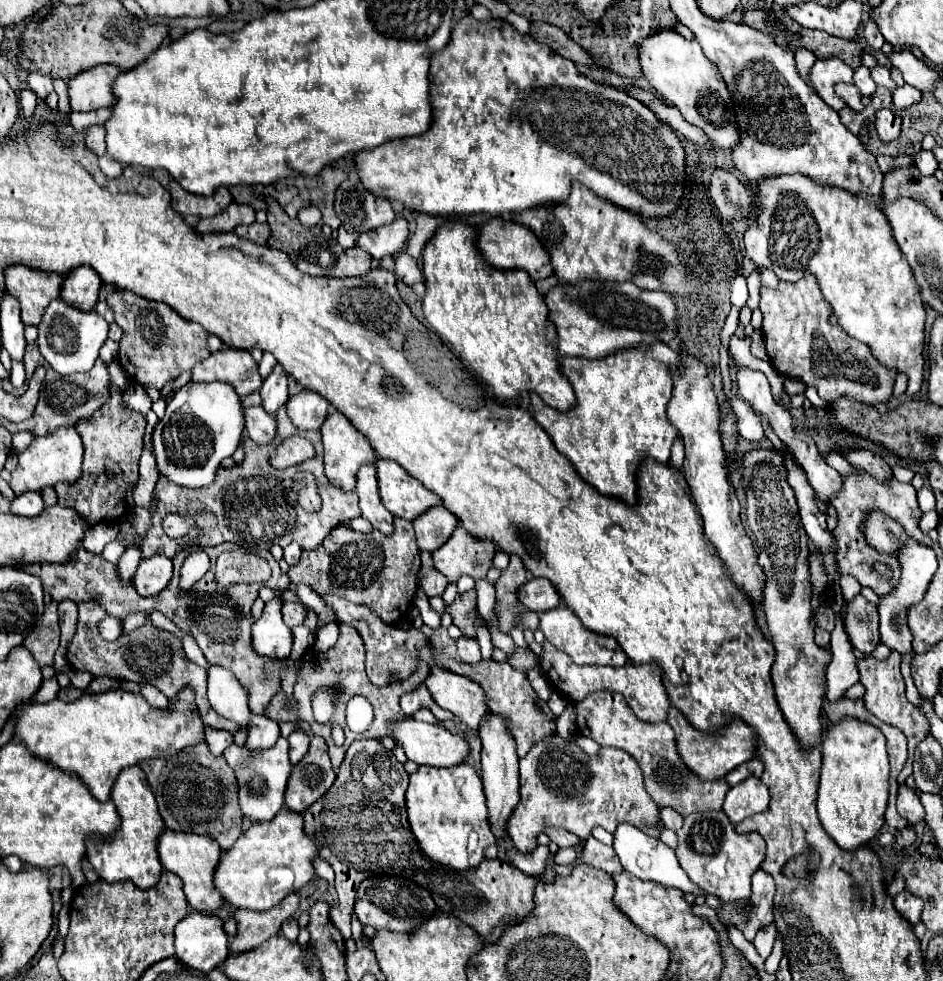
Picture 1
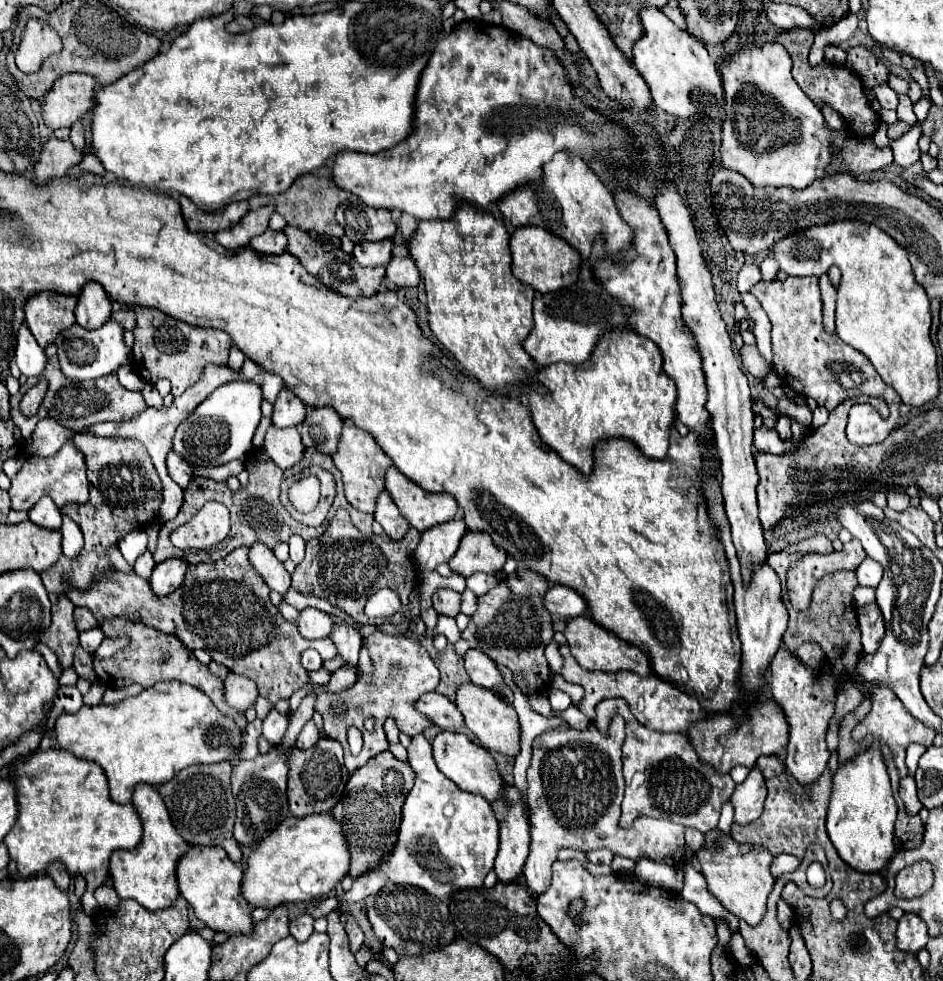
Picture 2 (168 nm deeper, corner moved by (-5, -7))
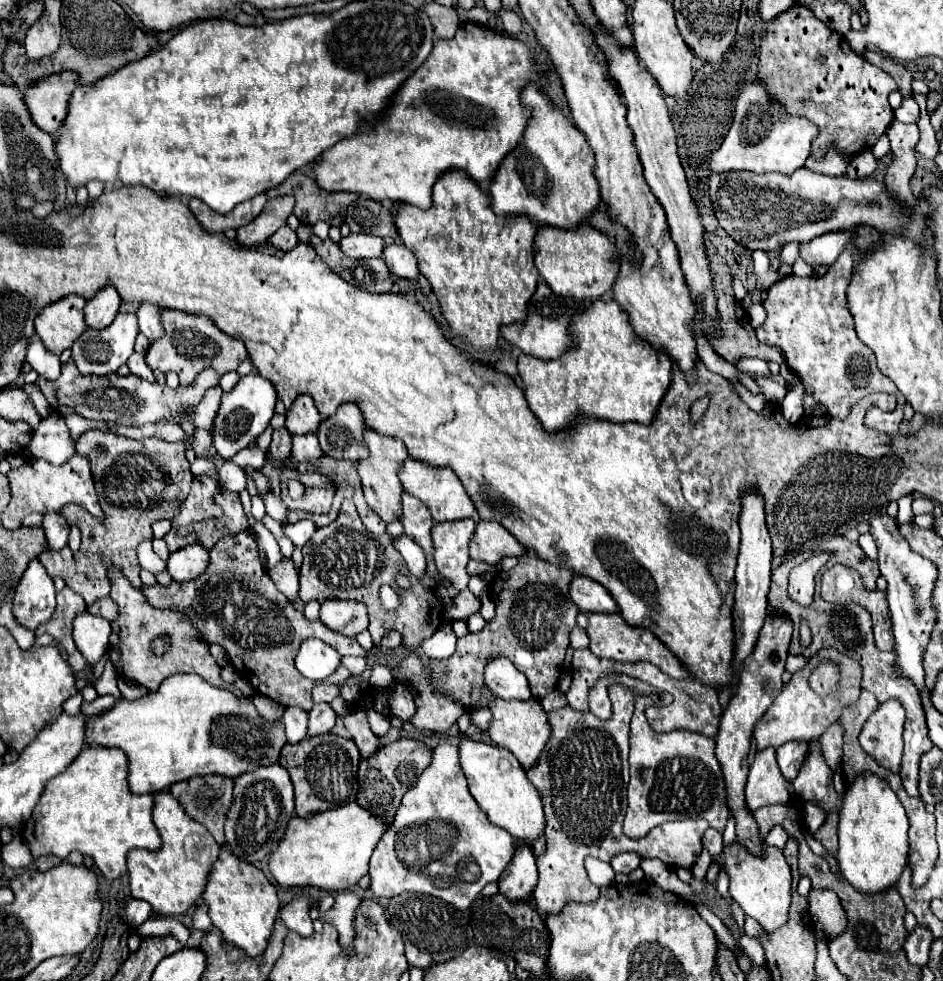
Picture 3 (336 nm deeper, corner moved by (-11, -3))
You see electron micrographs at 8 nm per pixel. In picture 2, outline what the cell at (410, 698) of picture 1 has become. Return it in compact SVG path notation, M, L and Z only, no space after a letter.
M424 693L418 701L416 701L416 711L420 711L424 717L428 717L434 725L438 725L440 729L446 731L458 731L462 729L462 715L460 711L456 711L454 703L440 695L440 693Z

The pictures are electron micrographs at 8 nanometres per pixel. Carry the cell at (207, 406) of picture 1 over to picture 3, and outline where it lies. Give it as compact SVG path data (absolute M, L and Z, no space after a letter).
M260 375L242 377L236 383L236 387L222 397L222 405L216 417L216 427L212 433L218 455L224 459L232 459L240 449L248 447L248 443L268 427L274 415L274 405L276 405L276 389L268 379Z

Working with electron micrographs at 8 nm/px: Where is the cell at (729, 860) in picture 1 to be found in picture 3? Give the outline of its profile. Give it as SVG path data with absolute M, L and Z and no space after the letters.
M740 845L724 847L722 865L730 877L730 895L748 917L754 917L766 931L776 931L788 921L788 909L792 901L790 865L778 847L768 847L764 859L736 859L740 851Z

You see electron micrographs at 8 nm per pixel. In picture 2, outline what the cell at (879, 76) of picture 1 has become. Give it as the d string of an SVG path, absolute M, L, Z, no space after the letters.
M898 93L898 109L896 109L896 113L898 113L898 119L902 119L902 121L906 121L910 125L916 123L916 115L912 113L912 101L904 93Z

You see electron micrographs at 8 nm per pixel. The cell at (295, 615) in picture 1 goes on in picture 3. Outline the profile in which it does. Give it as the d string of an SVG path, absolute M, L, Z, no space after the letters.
M324 601L320 607L320 619L332 631L350 637L368 629L368 609L360 601Z

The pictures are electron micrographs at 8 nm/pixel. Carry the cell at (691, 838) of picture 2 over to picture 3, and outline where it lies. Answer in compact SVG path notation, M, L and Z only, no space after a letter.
M708 829L708 831L704 833L704 837L702 837L702 843L704 843L704 847L710 851L712 857L720 855L722 849L724 849L724 845L722 845L722 835L720 835L716 829Z

